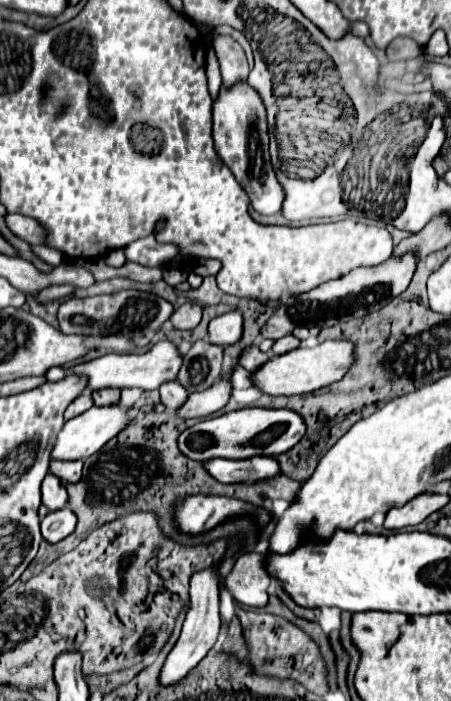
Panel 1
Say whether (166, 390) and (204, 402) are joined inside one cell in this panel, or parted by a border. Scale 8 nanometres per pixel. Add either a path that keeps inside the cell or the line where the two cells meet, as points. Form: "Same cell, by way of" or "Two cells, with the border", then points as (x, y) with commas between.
Two cells, with the border (175, 411), (178, 411), (188, 401), (189, 394)

